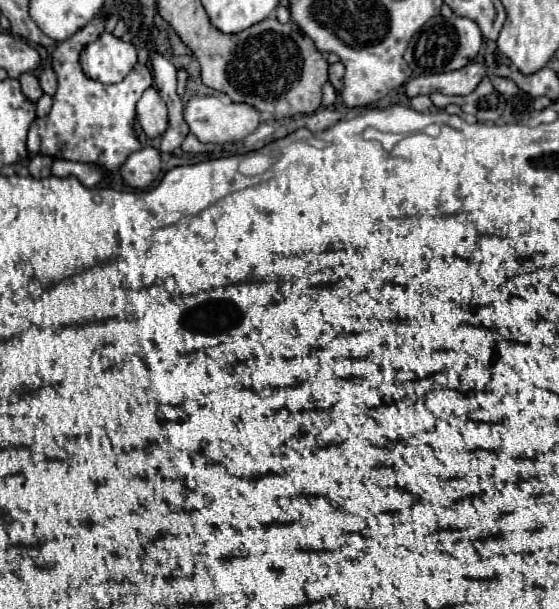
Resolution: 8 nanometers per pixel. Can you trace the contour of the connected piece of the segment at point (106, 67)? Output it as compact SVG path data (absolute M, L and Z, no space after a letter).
M103 32L81 52L79 62L87 78L117 84L137 64L137 48L131 42L121 42L113 34Z

